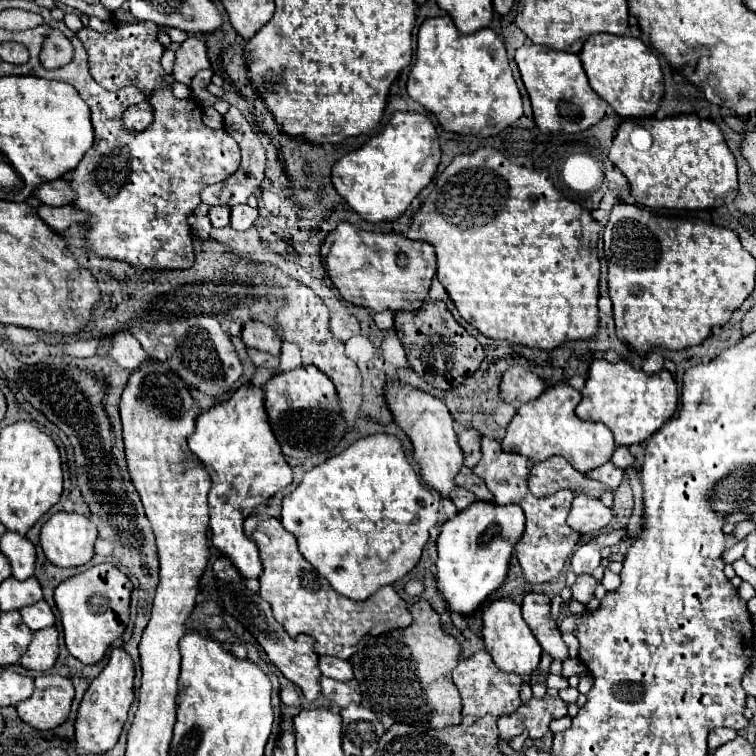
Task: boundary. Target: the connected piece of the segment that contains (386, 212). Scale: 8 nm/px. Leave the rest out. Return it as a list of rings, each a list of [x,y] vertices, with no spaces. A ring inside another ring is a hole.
[[[396,112],[380,134],[372,136],[360,150],[346,154],[334,164],[332,184],[364,220],[396,220],[430,184],[440,164],[440,156],[438,134],[432,120],[416,112]]]

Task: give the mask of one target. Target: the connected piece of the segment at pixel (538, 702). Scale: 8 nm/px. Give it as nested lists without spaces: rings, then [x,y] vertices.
[[[546,694],[544,698],[530,698],[516,712],[500,718],[500,738],[506,742],[520,734],[530,740],[542,738],[548,732],[548,724],[562,716],[566,716],[566,702],[558,696]]]

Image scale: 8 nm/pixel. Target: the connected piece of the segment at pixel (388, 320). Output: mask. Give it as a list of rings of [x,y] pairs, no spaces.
[[[388,310],[388,312],[376,312],[374,314],[374,322],[378,328],[382,330],[390,330],[394,326],[394,312]]]

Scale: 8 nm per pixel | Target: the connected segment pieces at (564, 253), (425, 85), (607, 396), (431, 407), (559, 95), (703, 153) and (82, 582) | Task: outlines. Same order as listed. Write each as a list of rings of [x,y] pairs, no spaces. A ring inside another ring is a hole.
[[[484,146],[476,150],[474,154],[466,156],[456,156],[450,166],[436,178],[436,188],[434,192],[428,194],[424,200],[422,210],[412,218],[408,238],[410,240],[422,240],[434,246],[436,258],[438,258],[438,274],[436,278],[444,284],[446,292],[450,294],[452,302],[456,304],[460,316],[470,322],[474,328],[478,328],[484,336],[494,338],[494,340],[508,340],[514,344],[524,344],[528,348],[542,348],[542,350],[552,350],[560,346],[564,340],[586,340],[598,330],[598,278],[600,278],[600,260],[596,256],[596,250],[590,248],[590,244],[596,242],[600,232],[598,222],[590,216],[586,208],[580,204],[564,198],[552,184],[550,178],[546,178],[546,172],[538,170],[528,170],[524,166],[518,166],[510,162],[500,150]]]
[[[436,16],[422,22],[418,30],[416,62],[408,78],[408,94],[426,110],[430,110],[448,132],[478,134],[488,138],[496,136],[522,116],[522,96],[508,66],[508,56],[502,40],[490,28],[482,28],[474,34],[460,34],[448,16]]]
[[[594,360],[590,364],[588,380],[582,390],[582,402],[576,408],[578,418],[588,422],[606,424],[618,446],[630,446],[646,442],[672,414],[678,406],[678,386],[668,370],[658,374],[644,374],[642,370],[632,368],[628,362],[606,362]]]
[[[402,382],[386,384],[384,398],[386,398],[388,410],[394,416],[394,422],[406,432],[406,436],[412,442],[412,458],[420,466],[422,480],[428,486],[432,486],[436,492],[448,496],[450,490],[456,488],[454,476],[460,472],[460,468],[464,464],[464,454],[458,446],[454,418],[448,412],[446,404],[424,390],[418,390],[410,384],[402,384]]]
[[[528,44],[516,50],[516,64],[528,90],[536,126],[544,132],[582,132],[604,118],[608,104],[590,88],[582,62],[576,54],[556,52],[546,46]]]
[[[678,114],[664,120],[648,120],[648,130],[634,120],[624,120],[608,154],[628,178],[638,204],[650,208],[706,210],[730,204],[736,198],[736,160],[724,142],[722,130],[714,122],[696,114]]]
[[[104,562],[64,580],[54,590],[54,600],[64,626],[64,640],[74,658],[84,664],[96,664],[104,658],[108,646],[124,634],[130,620],[132,588],[134,586],[124,572],[110,562]]]

